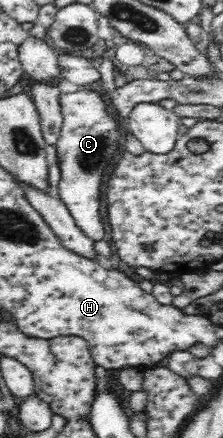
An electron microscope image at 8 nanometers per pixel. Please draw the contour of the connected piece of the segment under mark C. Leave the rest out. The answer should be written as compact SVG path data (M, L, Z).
M95 86L77 93L65 93L60 98L62 129L55 144L61 179L57 185L58 198L67 206L79 229L94 241L105 239L106 228L101 224L99 206L101 201L101 175L113 163L111 157L117 153L119 121L109 117L105 105L95 91Z

